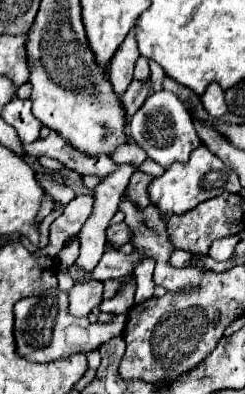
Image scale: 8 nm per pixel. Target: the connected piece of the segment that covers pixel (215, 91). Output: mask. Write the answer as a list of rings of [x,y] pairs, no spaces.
[[[213,81],[213,83],[205,89],[205,93],[201,95],[201,103],[203,103],[205,111],[207,111],[211,117],[215,117],[215,119],[219,119],[221,115],[227,113],[227,105],[225,105],[223,89],[221,89],[215,81]]]

